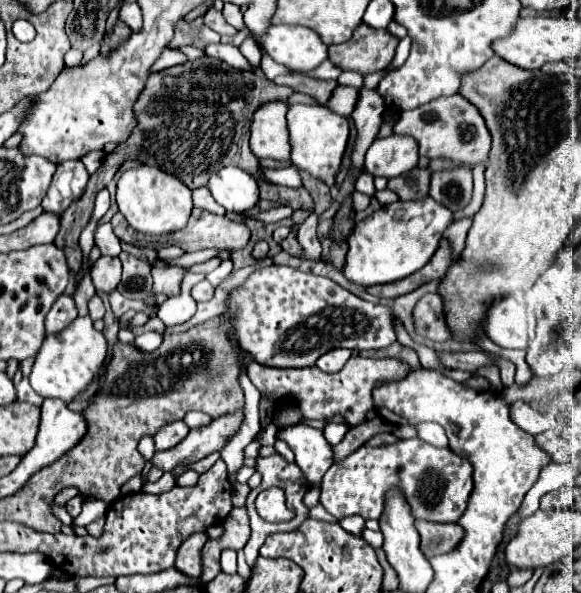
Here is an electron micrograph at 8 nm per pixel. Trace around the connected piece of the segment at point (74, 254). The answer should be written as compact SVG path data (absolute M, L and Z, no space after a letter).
M207 56L151 74L145 90L135 102L135 130L123 144L119 144L109 156L105 156L103 166L97 170L97 174L89 178L89 184L81 196L83 200L69 206L69 210L61 216L61 230L55 242L59 248L65 250L71 272L77 276L77 272L81 270L83 254L79 246L79 236L91 220L95 206L93 198L113 180L123 162L131 160L133 156L133 160L139 160L141 164L149 164L165 170L167 174L173 174L191 190L201 188L207 184L207 178L211 178L211 174L215 174L215 170L221 170L223 166L239 166L245 170L251 158L239 156L243 156L243 150L249 144L249 124L253 114L259 106L267 102L287 102L291 94L293 90L287 86L277 86L267 78L257 78L253 72L233 70L225 62Z

